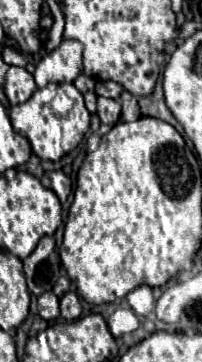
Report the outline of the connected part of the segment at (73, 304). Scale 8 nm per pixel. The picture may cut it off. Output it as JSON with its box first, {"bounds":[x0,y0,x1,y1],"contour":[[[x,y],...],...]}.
{"bounds":[60,291,82,321],"contour":[[[68,291],[62,299],[60,299],[60,315],[66,319],[66,321],[74,321],[78,319],[82,313],[82,307],[80,307],[80,299],[74,291]]]}

